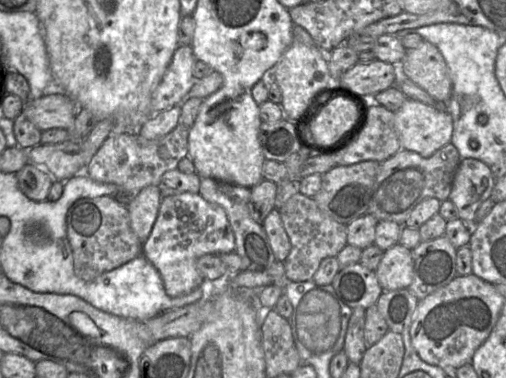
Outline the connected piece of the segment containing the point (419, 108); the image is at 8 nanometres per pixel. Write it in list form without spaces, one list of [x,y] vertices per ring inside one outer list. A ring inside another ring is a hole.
[[[406,98],[394,116],[402,149],[426,158],[451,142],[453,119],[445,109]]]

